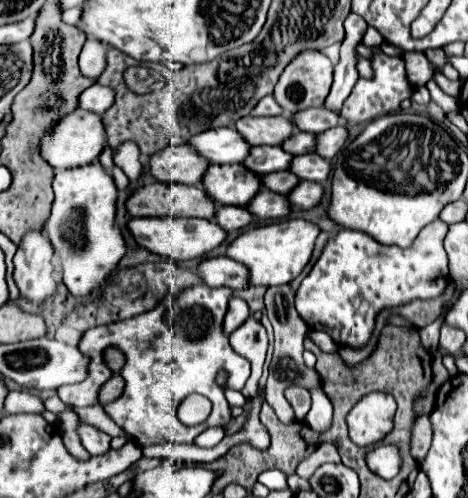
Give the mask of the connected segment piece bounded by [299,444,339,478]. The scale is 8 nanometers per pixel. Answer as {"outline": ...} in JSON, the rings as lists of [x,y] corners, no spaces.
{"outline":[[[321,444],[311,456],[301,460],[299,464],[307,464],[307,466],[303,472],[299,468],[299,474],[305,474],[309,478],[313,474],[313,468],[317,468],[319,464],[325,464],[325,462],[339,462],[339,454],[337,454],[337,448],[333,444]]]}

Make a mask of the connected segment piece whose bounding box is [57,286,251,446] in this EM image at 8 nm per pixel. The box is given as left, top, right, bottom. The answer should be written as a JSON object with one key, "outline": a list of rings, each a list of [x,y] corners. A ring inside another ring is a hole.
{"outline":[[[191,286],[179,294],[169,292],[169,296],[165,296],[151,312],[143,312],[143,316],[89,328],[79,340],[79,350],[91,358],[89,376],[81,384],[61,386],[57,390],[59,398],[71,406],[93,406],[99,402],[99,388],[111,378],[111,370],[101,358],[101,344],[111,344],[125,354],[125,364],[121,368],[125,390],[115,402],[105,404],[103,410],[141,446],[159,442],[191,442],[209,426],[225,426],[231,420],[231,412],[223,388],[215,384],[215,374],[219,368],[225,368],[229,372],[227,388],[233,390],[241,390],[251,374],[249,360],[231,348],[229,336],[223,332],[223,318],[231,294],[231,288]],[[195,322],[199,324],[197,332],[193,328]],[[193,334],[199,334],[199,338],[193,338]],[[139,340],[149,340],[153,346],[145,352],[139,352]],[[189,394],[203,394],[213,404],[213,412],[199,426],[185,426],[177,418],[177,408]]]}

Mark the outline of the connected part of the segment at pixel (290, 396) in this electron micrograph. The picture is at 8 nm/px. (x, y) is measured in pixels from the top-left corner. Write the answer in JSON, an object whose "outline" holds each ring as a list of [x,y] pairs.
{"outline":[[[291,386],[291,388],[287,388],[285,398],[287,398],[287,400],[289,400],[289,404],[293,406],[297,420],[305,420],[305,414],[307,414],[307,412],[309,412],[309,408],[311,408],[311,396],[309,396],[307,388]]]}

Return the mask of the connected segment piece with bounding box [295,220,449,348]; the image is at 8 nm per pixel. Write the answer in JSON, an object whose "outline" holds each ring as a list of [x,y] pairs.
{"outline":[[[433,220],[419,232],[411,248],[383,246],[357,230],[339,230],[327,240],[319,260],[303,278],[295,306],[311,330],[325,330],[337,344],[363,348],[369,340],[375,316],[385,306],[395,308],[415,298],[435,298],[447,286],[447,252],[443,238],[447,224]]]}

